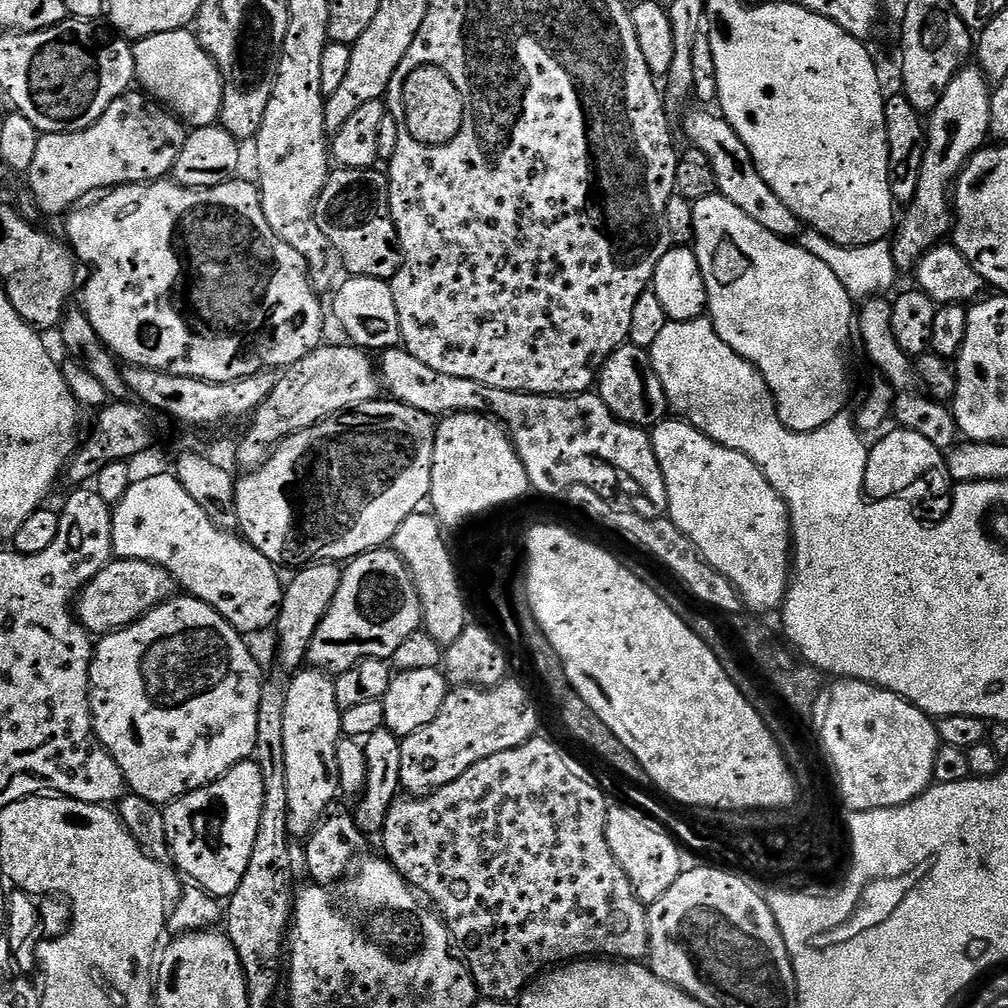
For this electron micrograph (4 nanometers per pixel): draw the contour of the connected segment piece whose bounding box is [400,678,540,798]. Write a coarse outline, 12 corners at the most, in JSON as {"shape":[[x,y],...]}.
{"shape":[[512,679],[453,687],[401,739],[400,787],[429,796],[537,735]]}

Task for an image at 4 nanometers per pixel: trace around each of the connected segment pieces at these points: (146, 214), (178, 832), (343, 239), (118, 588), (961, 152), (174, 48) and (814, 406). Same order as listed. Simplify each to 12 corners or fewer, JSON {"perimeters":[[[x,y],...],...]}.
{"perimeters":[[[259,187],[67,213],[125,365],[221,384],[325,339]],[[249,758],[164,808],[166,847],[217,898],[250,866],[262,772]],[[337,167],[316,221],[345,273],[391,281],[401,264],[388,177]],[[116,558],[79,593],[89,634],[117,632],[169,599],[165,568]],[[950,78],[926,120],[918,194],[890,243],[901,273],[949,235],[950,199],[989,143],[993,89]],[[195,31],[132,44],[139,87],[189,129],[220,119],[224,79]],[[722,195],[693,203],[716,333],[813,432],[845,411],[854,301]]]}

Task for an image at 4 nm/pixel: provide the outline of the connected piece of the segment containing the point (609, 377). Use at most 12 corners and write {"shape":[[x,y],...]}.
{"shape":[[624,343],[598,373],[600,401],[651,429],[669,415],[652,353]]}

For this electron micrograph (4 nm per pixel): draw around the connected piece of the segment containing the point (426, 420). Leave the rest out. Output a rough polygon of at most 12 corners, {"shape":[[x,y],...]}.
{"shape":[[391,398],[236,480],[271,564],[391,545],[432,495],[436,424]]}

